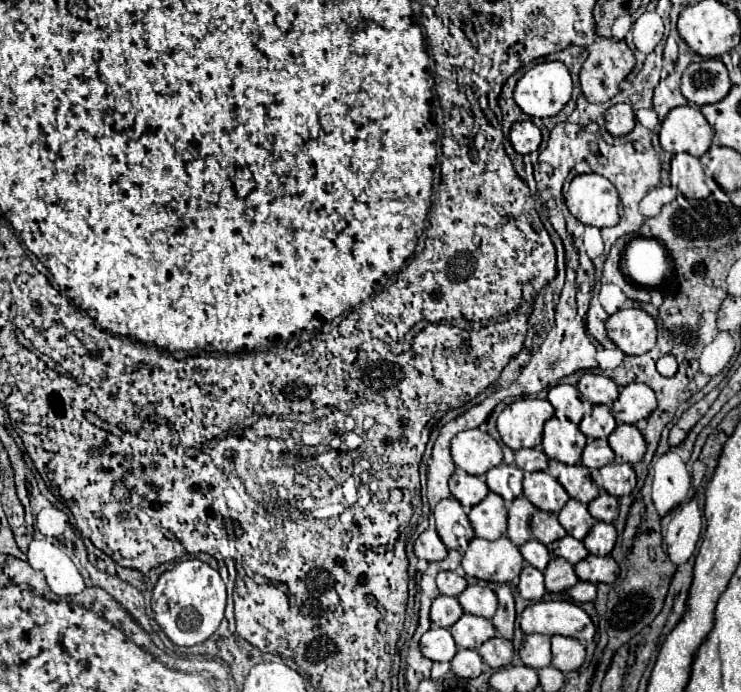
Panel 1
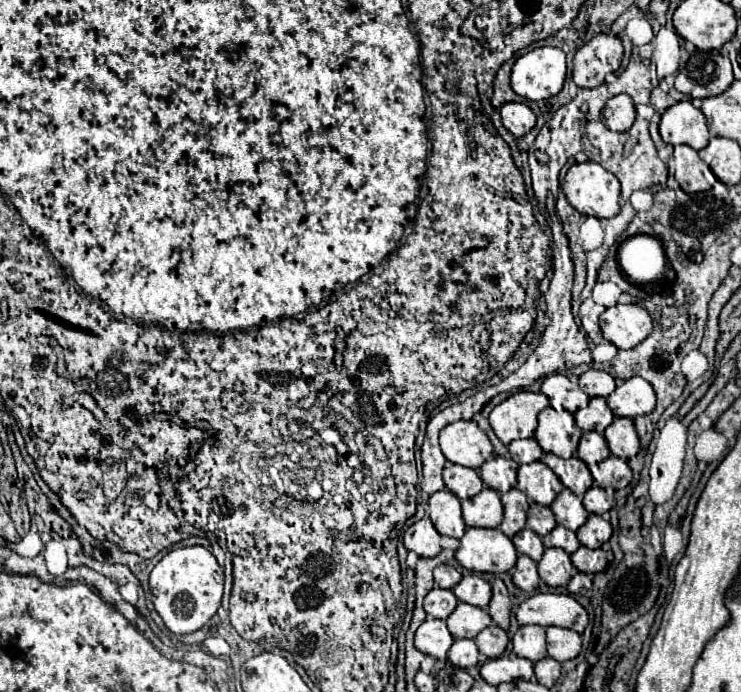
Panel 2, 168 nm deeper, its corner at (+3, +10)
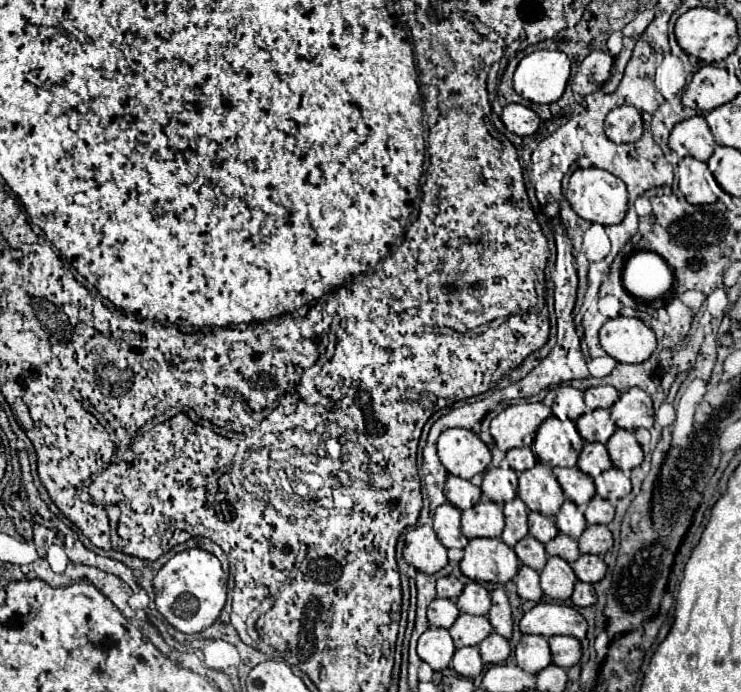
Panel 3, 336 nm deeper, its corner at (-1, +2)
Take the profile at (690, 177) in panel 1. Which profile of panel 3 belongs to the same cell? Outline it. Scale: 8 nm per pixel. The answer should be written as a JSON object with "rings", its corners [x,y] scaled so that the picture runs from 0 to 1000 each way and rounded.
{"rings":[[[924,227],[916,236],[916,273],[933,296],[954,296],[968,290],[965,279],[960,276],[951,259],[951,250],[954,250],[954,236],[938,227]]]}

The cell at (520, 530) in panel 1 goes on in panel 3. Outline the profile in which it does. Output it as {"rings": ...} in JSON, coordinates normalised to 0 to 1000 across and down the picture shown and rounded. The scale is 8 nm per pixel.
{"rings":[[[695,718],[692,724],[679,730],[682,764],[679,764],[676,779],[687,790],[695,790],[695,785],[711,773],[711,741],[714,741],[714,736],[709,733],[709,727],[700,718]]]}

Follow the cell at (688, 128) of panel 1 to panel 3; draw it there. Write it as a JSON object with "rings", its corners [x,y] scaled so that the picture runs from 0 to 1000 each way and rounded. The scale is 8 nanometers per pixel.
{"rings":[[[938,166],[911,181],[903,198],[903,212],[919,227],[933,224],[943,233],[954,233],[962,224],[965,201],[957,189],[954,175],[946,166]]]}

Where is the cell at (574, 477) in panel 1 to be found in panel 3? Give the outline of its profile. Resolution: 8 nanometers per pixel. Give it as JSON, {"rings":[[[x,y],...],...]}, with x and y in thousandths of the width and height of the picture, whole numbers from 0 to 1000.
{"rings":[[[749,675],[746,684],[749,684],[762,718],[768,724],[773,724],[776,730],[789,733],[795,727],[795,721],[803,715],[800,692],[795,686],[789,686],[787,681],[781,681],[779,675],[771,675],[771,678]]]}

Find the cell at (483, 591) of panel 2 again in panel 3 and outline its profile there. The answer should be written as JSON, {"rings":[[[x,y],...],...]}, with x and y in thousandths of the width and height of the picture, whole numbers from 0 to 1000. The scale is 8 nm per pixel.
{"rings":[[[633,842],[617,863],[617,877],[636,889],[657,889],[663,877],[663,860],[646,842]]]}

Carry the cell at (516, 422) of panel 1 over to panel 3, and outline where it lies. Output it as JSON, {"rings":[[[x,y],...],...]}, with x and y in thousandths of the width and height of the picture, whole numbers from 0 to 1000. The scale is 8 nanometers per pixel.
{"rings":[[[695,582],[663,608],[663,629],[676,652],[717,646],[725,617],[744,600],[733,582]]]}

